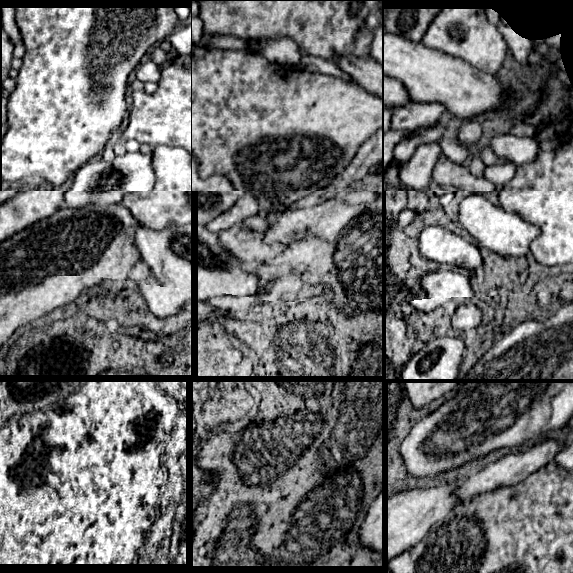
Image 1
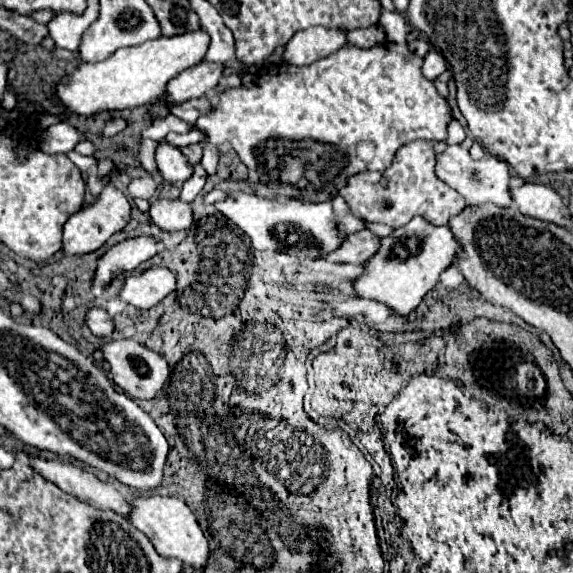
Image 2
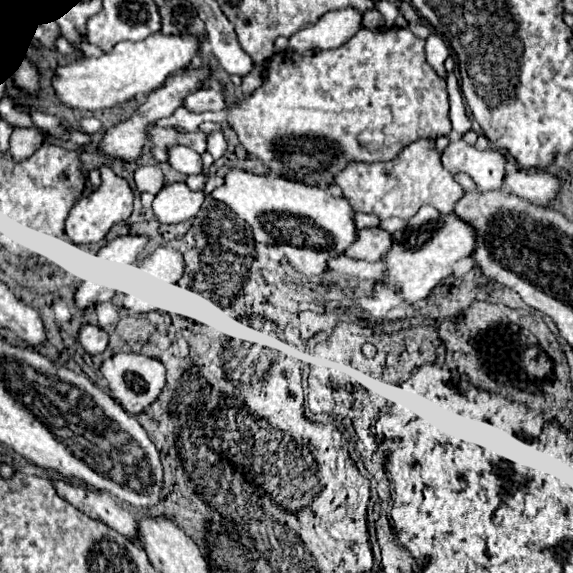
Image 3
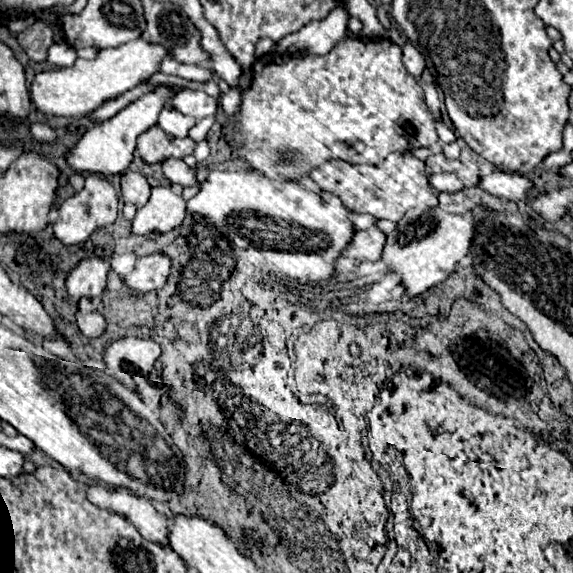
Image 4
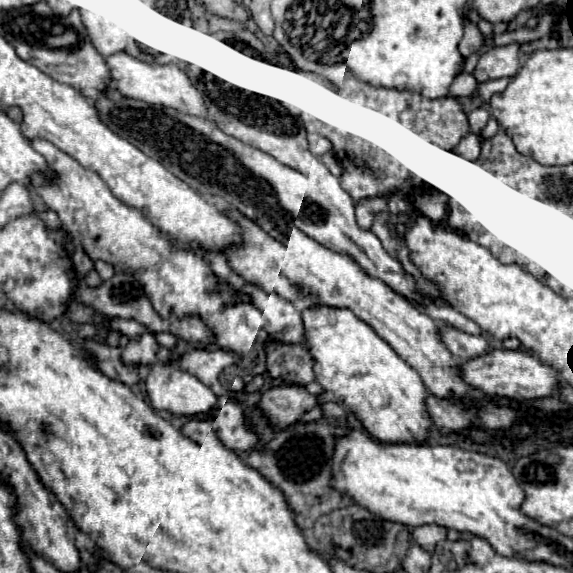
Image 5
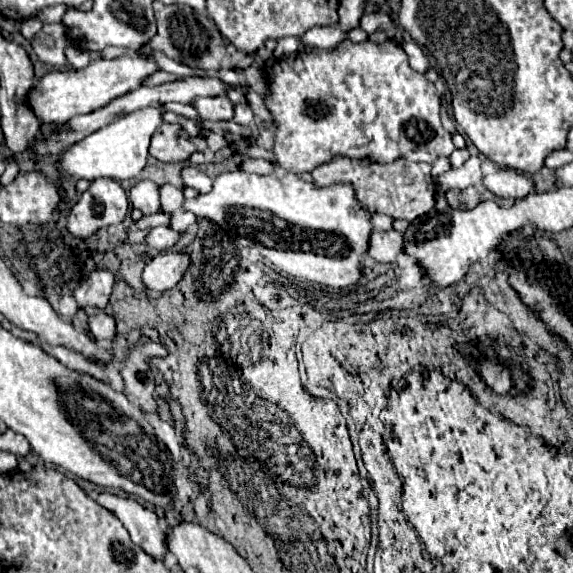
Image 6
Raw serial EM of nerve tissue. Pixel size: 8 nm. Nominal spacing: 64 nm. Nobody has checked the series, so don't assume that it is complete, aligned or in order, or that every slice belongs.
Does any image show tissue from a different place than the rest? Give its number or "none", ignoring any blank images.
5

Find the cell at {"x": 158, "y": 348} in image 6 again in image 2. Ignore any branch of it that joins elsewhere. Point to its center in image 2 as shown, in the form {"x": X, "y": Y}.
{"x": 140, "y": 373}

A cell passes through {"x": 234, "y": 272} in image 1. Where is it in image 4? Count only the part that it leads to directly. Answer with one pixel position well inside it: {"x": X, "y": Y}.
{"x": 423, "y": 251}

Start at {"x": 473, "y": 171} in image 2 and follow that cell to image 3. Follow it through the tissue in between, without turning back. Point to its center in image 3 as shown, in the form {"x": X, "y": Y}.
{"x": 488, "y": 168}

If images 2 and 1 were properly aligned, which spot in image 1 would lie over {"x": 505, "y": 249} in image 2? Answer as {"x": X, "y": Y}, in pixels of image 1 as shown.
{"x": 78, "y": 242}

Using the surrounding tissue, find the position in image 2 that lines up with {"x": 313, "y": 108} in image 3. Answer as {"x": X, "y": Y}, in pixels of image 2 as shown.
{"x": 309, "y": 116}

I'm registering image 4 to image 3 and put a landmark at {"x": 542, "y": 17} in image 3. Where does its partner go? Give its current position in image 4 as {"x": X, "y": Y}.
{"x": 523, "y": 31}

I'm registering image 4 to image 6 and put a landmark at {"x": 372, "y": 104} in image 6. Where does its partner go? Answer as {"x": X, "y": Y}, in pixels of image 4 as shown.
{"x": 361, "y": 102}

